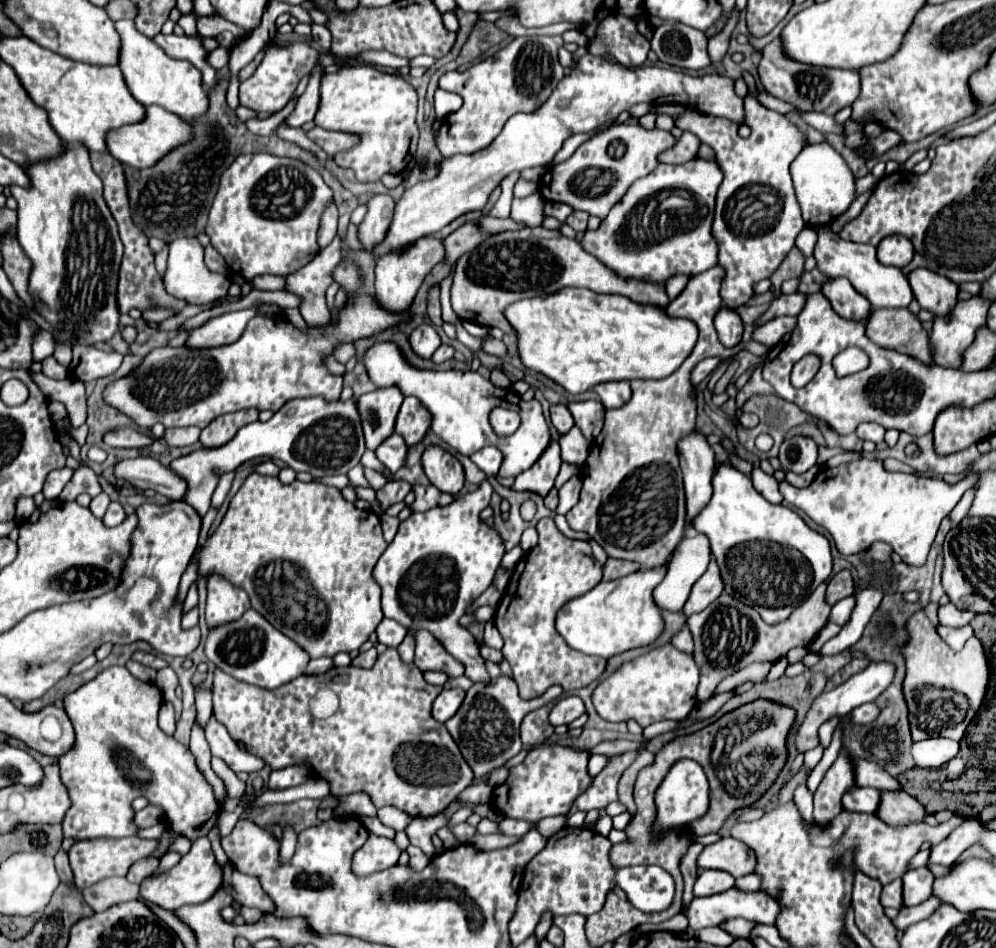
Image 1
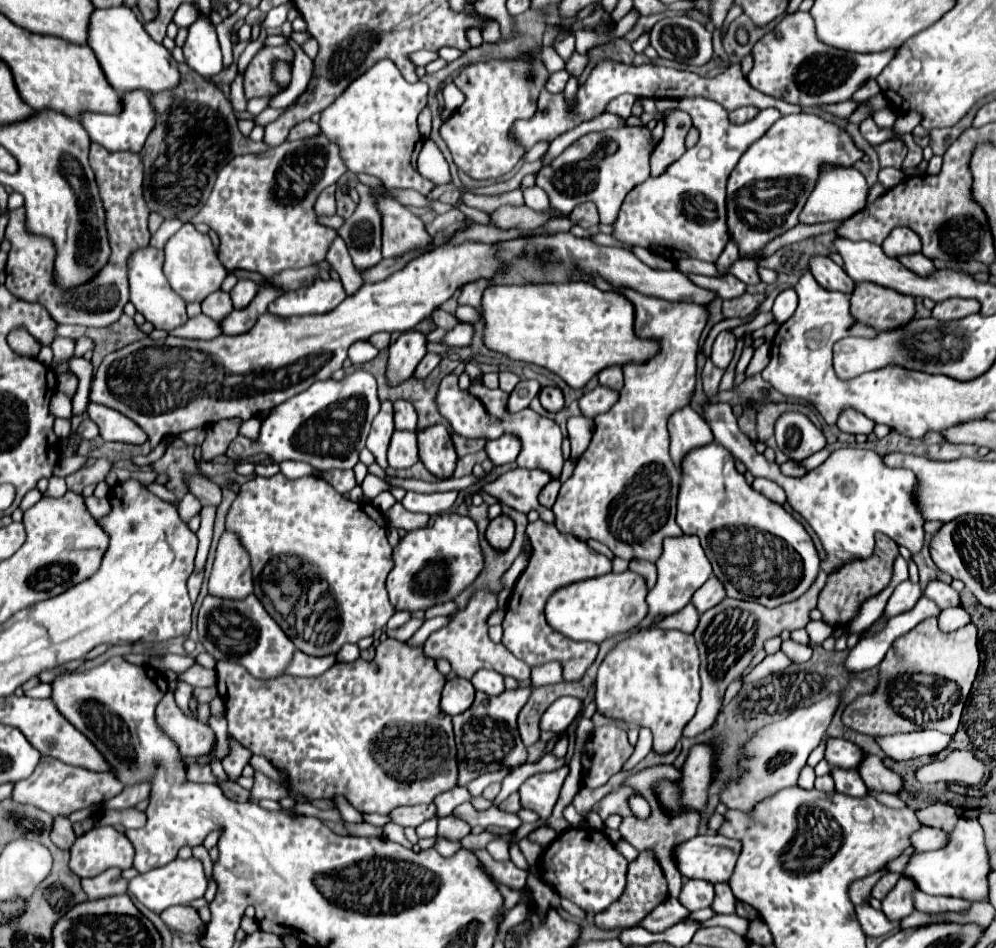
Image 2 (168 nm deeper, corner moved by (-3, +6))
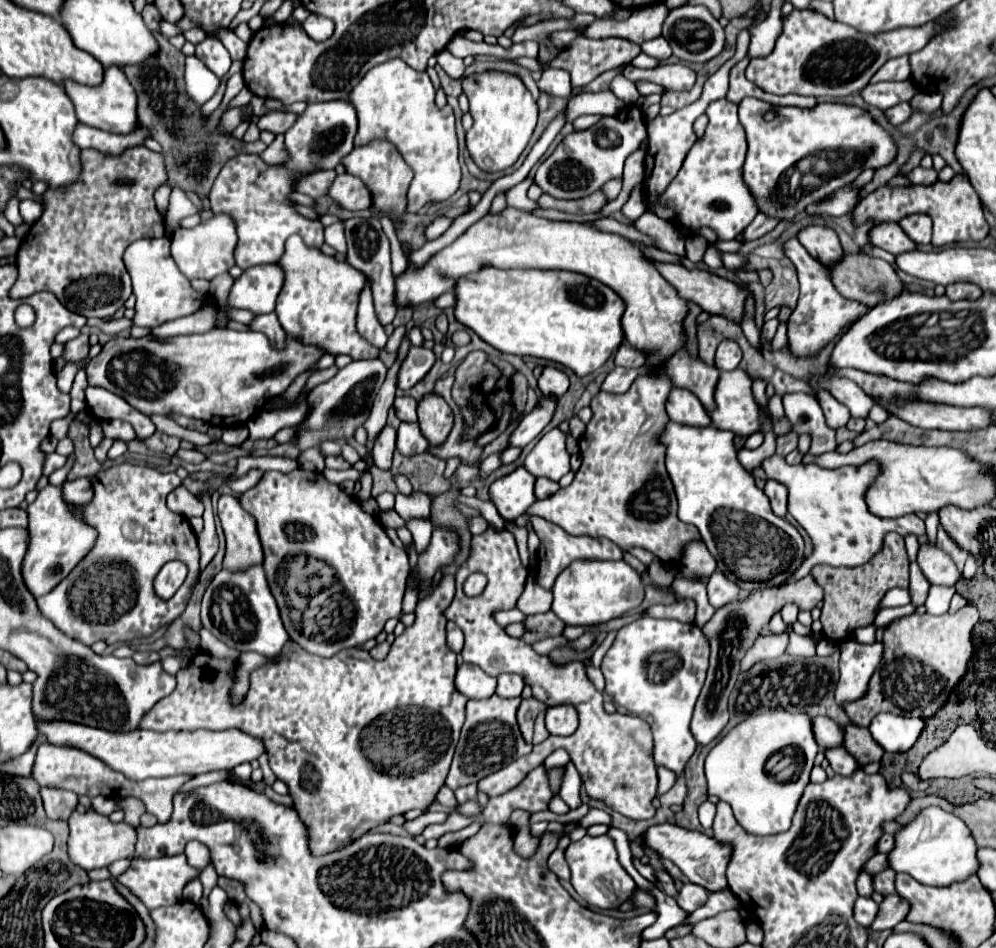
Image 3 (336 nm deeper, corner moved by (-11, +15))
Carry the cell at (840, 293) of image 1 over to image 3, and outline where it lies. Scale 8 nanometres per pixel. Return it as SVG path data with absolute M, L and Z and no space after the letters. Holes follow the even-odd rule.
M806 226L798 232L798 240L824 266L844 254L838 234L826 226Z

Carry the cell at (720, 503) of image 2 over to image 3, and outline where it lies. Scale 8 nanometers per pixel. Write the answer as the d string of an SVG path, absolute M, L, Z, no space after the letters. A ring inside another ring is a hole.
M670 420L660 434L660 444L666 446L666 470L676 490L678 518L686 524L694 524L700 530L706 548L716 558L718 570L728 580L736 582L742 590L766 588L768 580L772 580L778 574L784 574L784 580L788 580L804 560L804 540L790 522L774 516L768 496L756 488L754 478L738 462L734 434L710 426L694 428Z

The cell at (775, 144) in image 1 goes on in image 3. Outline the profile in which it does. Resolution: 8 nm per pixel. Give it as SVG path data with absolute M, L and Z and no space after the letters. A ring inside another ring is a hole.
M744 98L744 100L740 102L740 106L738 106L738 114L740 114L740 124L744 126L746 136L748 136L748 154L746 154L746 164L744 164L744 182L748 184L748 188L752 190L752 194L756 196L756 202L758 202L760 212L766 212L768 216L774 216L774 218L780 218L780 220L792 220L796 214L800 214L800 212L802 212L806 206L810 206L812 202L816 202L816 200L820 200L820 198L824 198L824 196L828 196L828 194L832 194L832 192L836 192L836 190L840 190L840 188L852 184L852 182L858 178L858 174L860 174L862 170L866 170L866 168L878 170L878 168L882 168L882 166L888 166L888 164L894 162L894 158L896 158L896 154L898 154L898 146L896 146L894 138L890 136L890 132L886 132L882 126L878 126L878 124L874 122L874 118L868 114L868 110L858 108L858 106L854 106L854 104L820 102L820 104L816 104L814 108L804 110L804 108L792 108L792 106L788 106L788 108L772 106L772 104L768 104L768 102L758 100L758 98ZM772 108L776 110L776 112L774 112L774 120L766 122L766 120L764 120L764 112L768 112L768 110L772 110ZM794 168L796 168L796 178L790 178L790 174L794 172Z

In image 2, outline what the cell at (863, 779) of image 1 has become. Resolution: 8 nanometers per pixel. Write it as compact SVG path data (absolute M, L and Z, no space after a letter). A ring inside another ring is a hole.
M828 739L826 745L826 761L830 763L830 767L840 767L840 769L858 769L858 765L864 761L866 753L846 741L846 739Z

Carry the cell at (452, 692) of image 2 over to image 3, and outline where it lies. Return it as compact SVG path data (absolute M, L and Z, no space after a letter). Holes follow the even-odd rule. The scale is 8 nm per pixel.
M464 662L456 674L456 688L466 698L490 698L496 690L496 678L488 676L480 666Z

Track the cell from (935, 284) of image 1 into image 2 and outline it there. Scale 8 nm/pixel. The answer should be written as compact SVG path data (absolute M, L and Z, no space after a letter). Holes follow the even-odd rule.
M922 253L902 255L902 257L898 257L898 261L900 261L904 267L908 267L910 271L914 271L916 275L920 275L920 277L930 277L932 273L936 273L936 265L934 265L928 257L924 257Z

